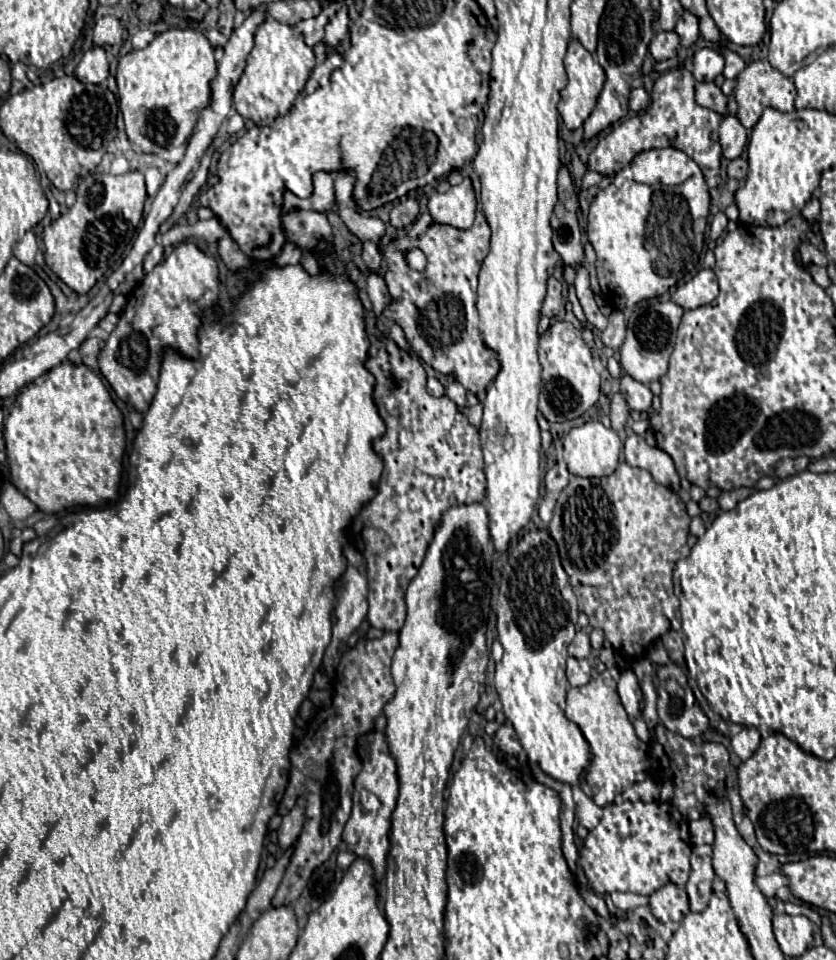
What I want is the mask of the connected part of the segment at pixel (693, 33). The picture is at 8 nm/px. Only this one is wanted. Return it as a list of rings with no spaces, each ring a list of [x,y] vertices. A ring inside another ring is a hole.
[[[685,10],[675,26],[675,32],[681,36],[681,44],[685,48],[691,48],[699,38],[699,18]]]

